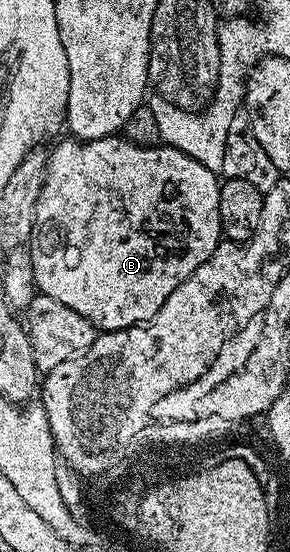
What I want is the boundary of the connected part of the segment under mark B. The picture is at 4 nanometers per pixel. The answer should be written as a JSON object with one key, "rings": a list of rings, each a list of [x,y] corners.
{"rings":[[[118,134],[85,142],[73,138],[65,139],[54,149],[49,149],[46,177],[34,211],[34,228],[30,231],[28,251],[35,289],[43,296],[56,298],[56,302],[64,302],[64,306],[69,306],[76,310],[76,314],[88,318],[88,322],[102,332],[115,332],[121,328],[131,328],[133,324],[144,324],[154,317],[160,306],[164,306],[168,294],[172,294],[172,290],[176,290],[176,286],[180,286],[180,282],[184,282],[184,278],[188,278],[188,274],[192,274],[196,266],[208,262],[216,246],[224,239],[220,222],[219,177],[212,170],[208,170],[208,166],[196,162],[196,158],[169,146],[136,146]]]}

